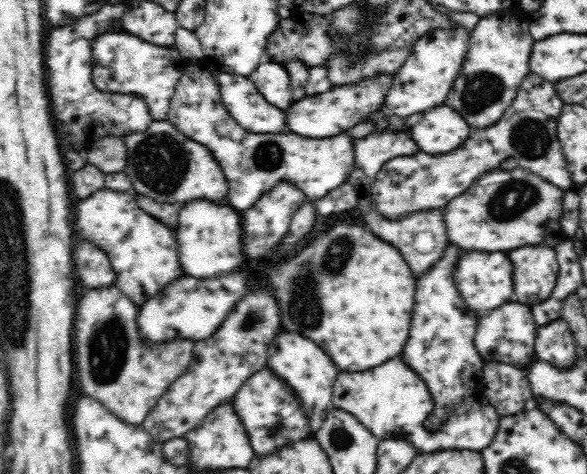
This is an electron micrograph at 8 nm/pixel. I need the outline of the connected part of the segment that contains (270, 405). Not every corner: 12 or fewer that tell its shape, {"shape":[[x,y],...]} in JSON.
{"shape":[[268,368],[231,403],[256,456],[310,435],[302,404]]}

